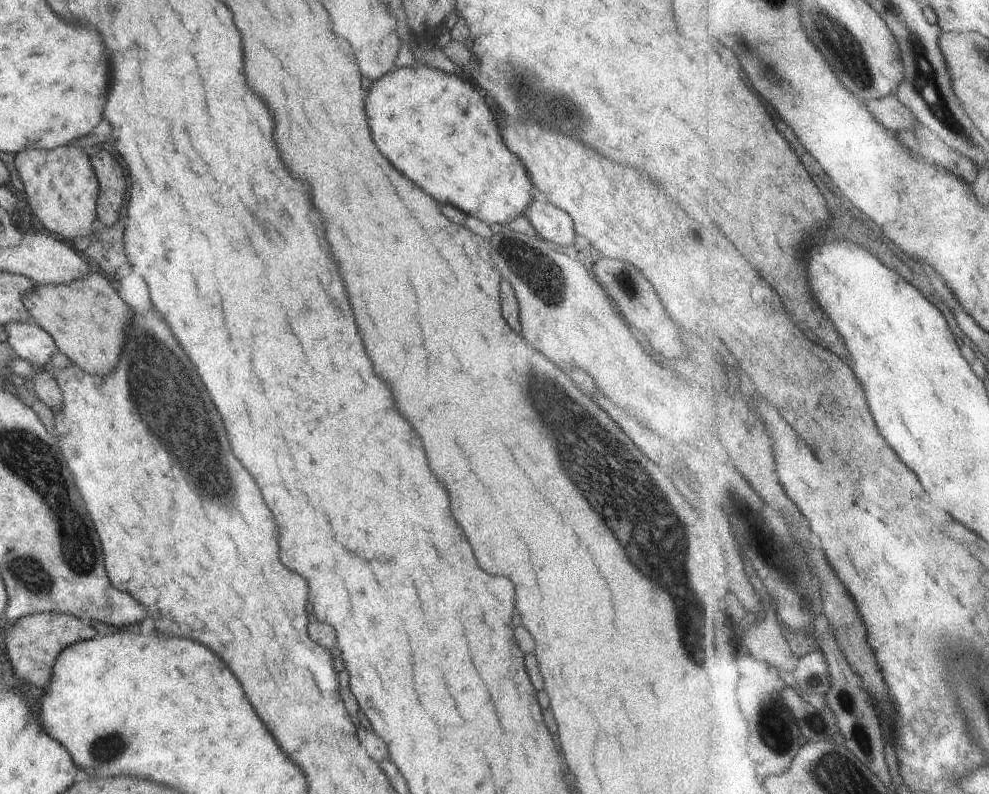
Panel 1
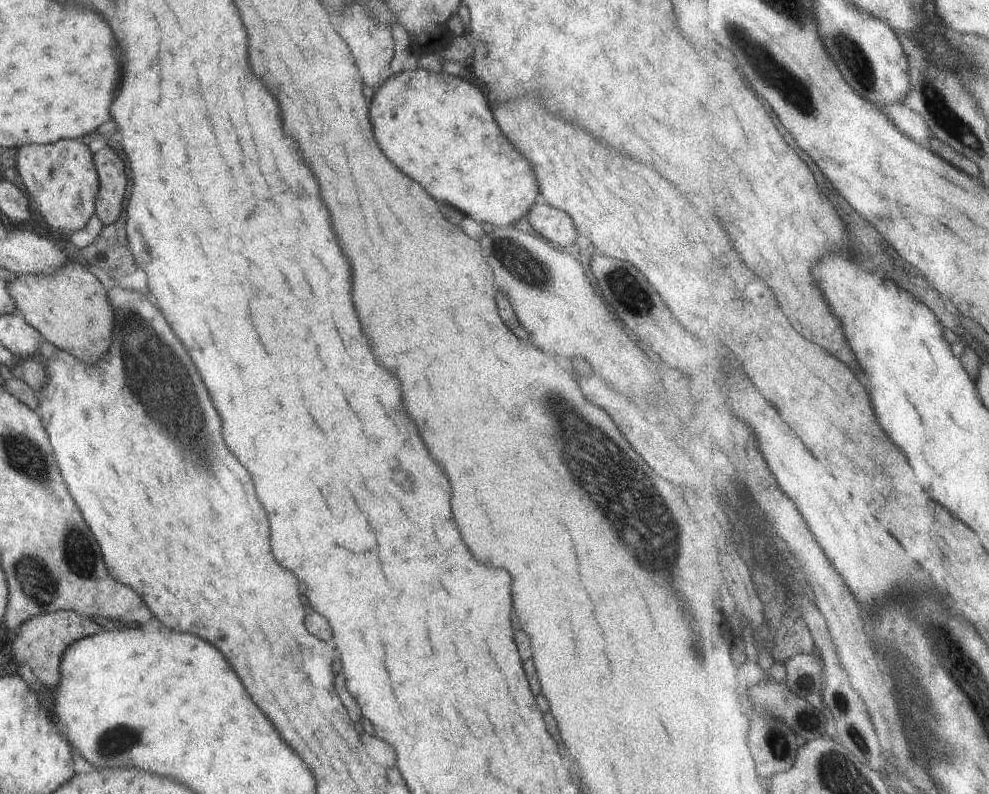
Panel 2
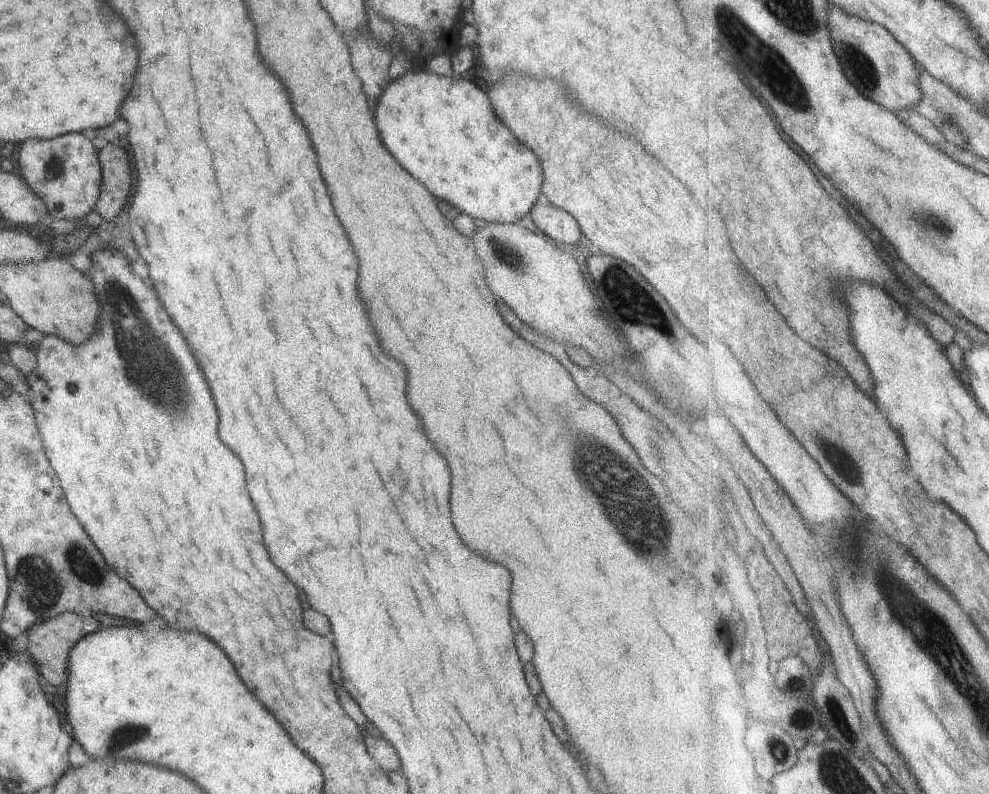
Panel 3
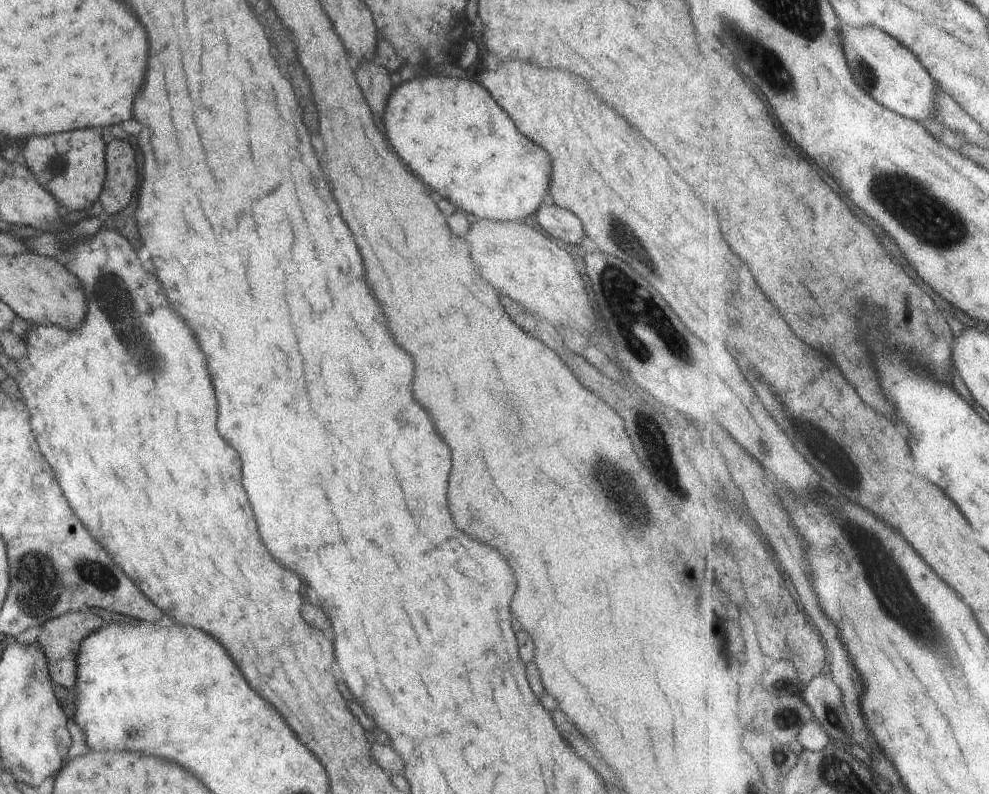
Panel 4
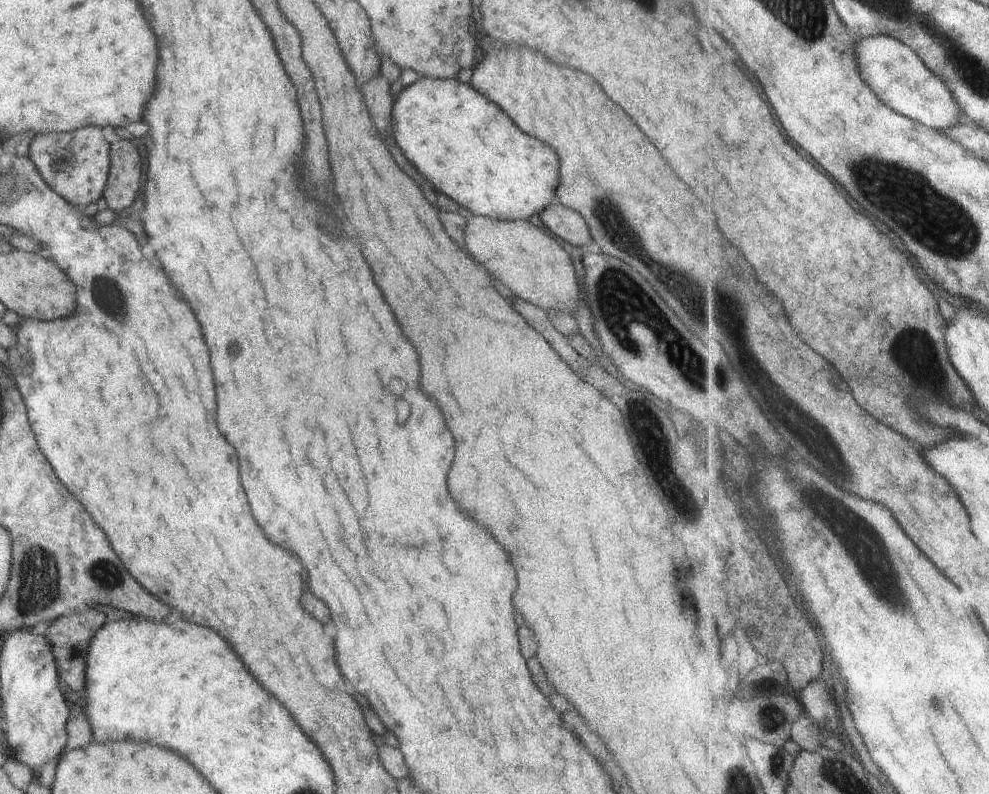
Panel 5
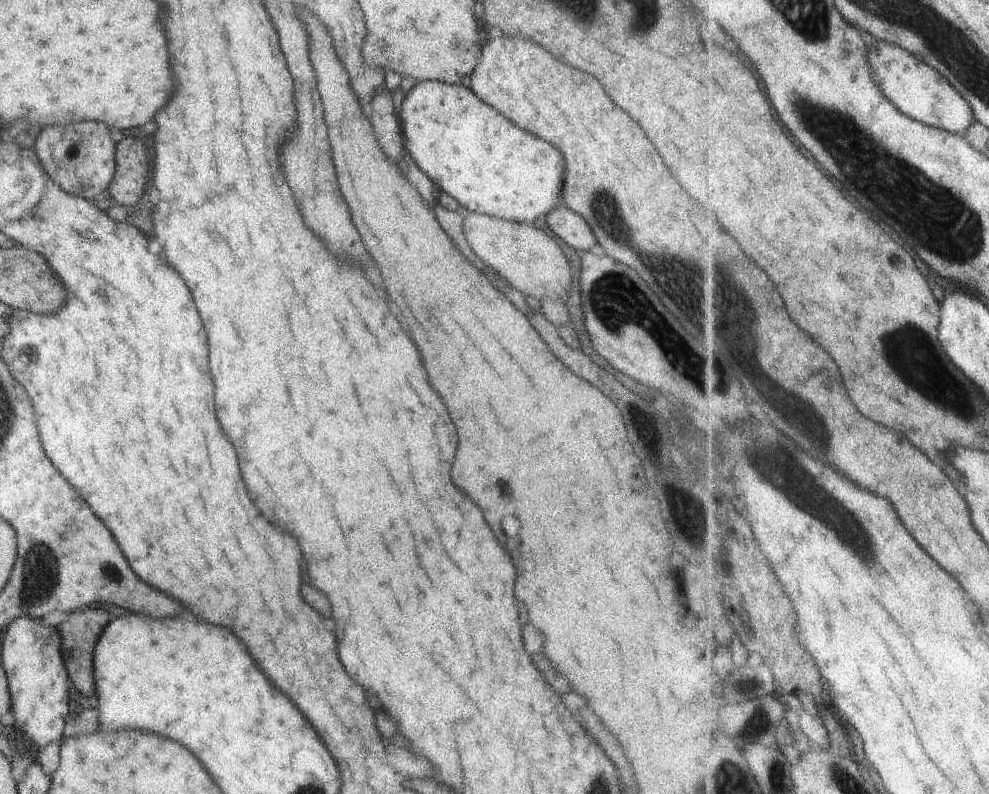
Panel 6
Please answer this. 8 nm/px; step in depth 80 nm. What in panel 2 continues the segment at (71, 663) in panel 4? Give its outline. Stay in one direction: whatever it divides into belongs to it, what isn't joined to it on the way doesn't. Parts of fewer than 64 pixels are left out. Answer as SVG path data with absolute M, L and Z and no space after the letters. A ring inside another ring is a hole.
M73 611L36 615L24 620L24 624L17 628L16 636L12 638L14 659L19 666L27 667L43 686L56 688L60 684L60 669L66 648L79 639L95 636L104 629L94 620L79 616Z

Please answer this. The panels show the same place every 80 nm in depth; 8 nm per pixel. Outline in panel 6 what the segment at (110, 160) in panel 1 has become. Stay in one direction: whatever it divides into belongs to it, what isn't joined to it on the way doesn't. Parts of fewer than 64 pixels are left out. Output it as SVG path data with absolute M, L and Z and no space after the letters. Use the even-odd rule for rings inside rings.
M124 137L115 144L115 173L108 192L112 204L132 208L138 202L138 194L144 192L148 180L148 156L146 148L136 137Z

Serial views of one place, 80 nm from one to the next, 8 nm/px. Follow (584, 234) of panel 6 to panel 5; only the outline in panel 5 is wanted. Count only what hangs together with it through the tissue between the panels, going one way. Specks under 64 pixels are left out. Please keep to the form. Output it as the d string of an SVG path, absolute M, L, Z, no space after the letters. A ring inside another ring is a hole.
M560 204L550 205L542 210L539 215L544 226L560 240L564 240L572 246L584 246L584 244L592 242L584 219L580 218L575 210Z

